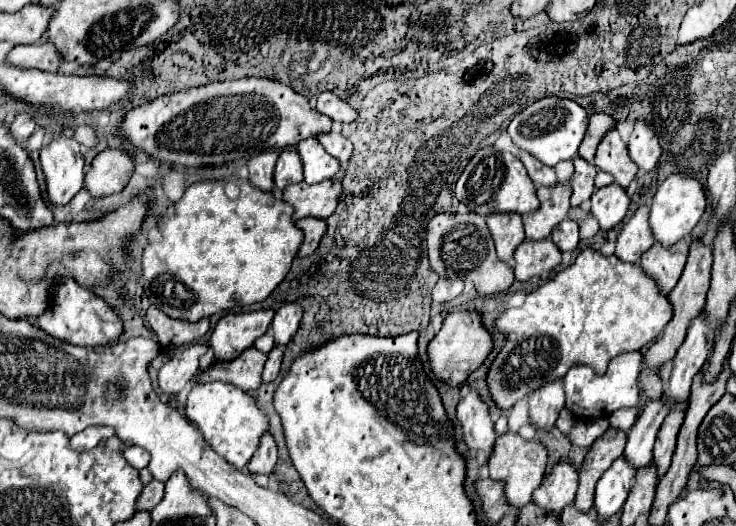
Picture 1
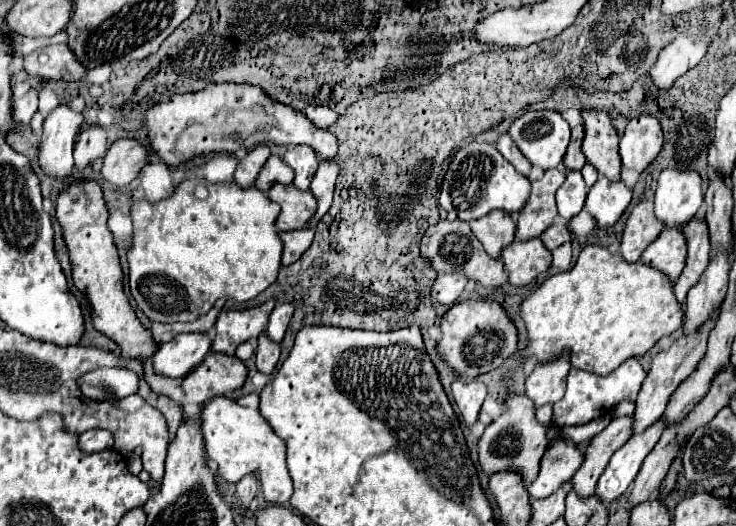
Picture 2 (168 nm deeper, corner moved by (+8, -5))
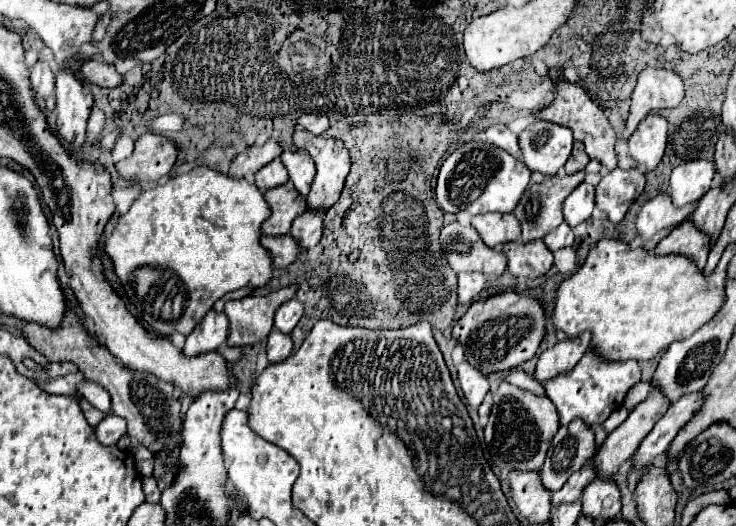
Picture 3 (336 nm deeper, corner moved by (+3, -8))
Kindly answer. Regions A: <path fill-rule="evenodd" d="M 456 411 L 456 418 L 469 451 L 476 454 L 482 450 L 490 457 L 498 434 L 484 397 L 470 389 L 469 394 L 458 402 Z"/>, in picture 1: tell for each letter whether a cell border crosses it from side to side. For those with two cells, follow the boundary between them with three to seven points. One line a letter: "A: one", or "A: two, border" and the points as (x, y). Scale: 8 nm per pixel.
A: one

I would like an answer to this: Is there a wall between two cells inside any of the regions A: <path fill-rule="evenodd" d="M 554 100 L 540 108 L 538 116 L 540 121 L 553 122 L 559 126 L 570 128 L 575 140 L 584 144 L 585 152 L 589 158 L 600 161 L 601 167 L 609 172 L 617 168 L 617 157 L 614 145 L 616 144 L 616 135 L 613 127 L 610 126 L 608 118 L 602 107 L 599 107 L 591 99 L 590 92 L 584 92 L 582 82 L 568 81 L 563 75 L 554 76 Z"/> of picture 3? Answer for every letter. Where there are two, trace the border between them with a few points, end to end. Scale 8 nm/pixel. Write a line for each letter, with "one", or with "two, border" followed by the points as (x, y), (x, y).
A: one

